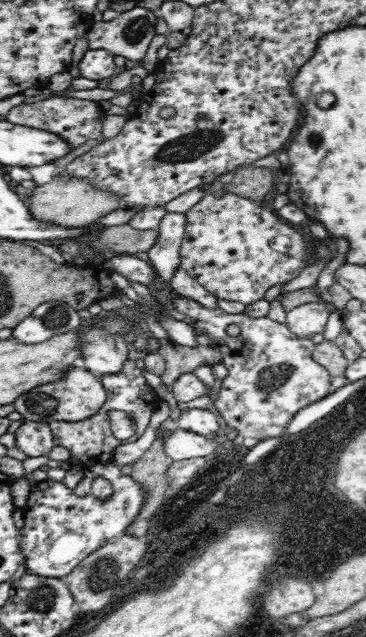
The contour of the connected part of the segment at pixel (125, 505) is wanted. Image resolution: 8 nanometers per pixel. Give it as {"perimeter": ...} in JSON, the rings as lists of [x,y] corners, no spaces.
{"perimeter":[[[113,463],[104,467],[104,477],[112,486],[112,497],[106,501],[93,496],[91,486],[94,479],[86,476],[74,489],[48,479],[33,486],[24,508],[25,523],[20,529],[20,550],[26,573],[40,577],[64,577],[106,541],[122,535],[135,520],[143,506],[145,491],[131,476],[122,476],[121,467],[116,466]]]}

